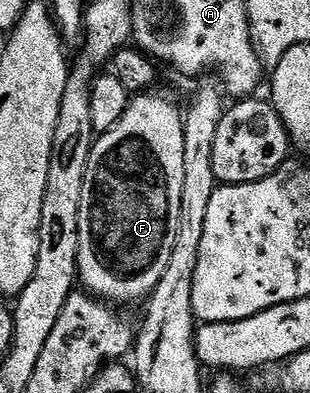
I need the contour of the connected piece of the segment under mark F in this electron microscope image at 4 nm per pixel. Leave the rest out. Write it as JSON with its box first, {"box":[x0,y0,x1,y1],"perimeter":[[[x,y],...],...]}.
{"box":[77,91,186,303],"perimeter":[[[145,91],[139,95],[133,96],[128,102],[126,111],[122,115],[122,119],[114,126],[113,129],[108,129],[106,132],[99,134],[92,142],[92,150],[90,151],[90,159],[86,167],[86,175],[82,183],[81,209],[78,211],[78,251],[77,251],[77,270],[78,281],[87,292],[93,297],[99,297],[100,300],[109,303],[120,303],[116,301],[140,301],[151,297],[154,287],[158,287],[158,279],[162,279],[162,274],[166,271],[166,266],[170,263],[170,251],[174,251],[174,239],[178,239],[178,219],[182,215],[182,179],[186,179],[186,171],[182,171],[182,159],[184,158],[184,118],[182,109],[179,109],[172,101],[167,101],[164,97],[159,97],[156,91]]]}

